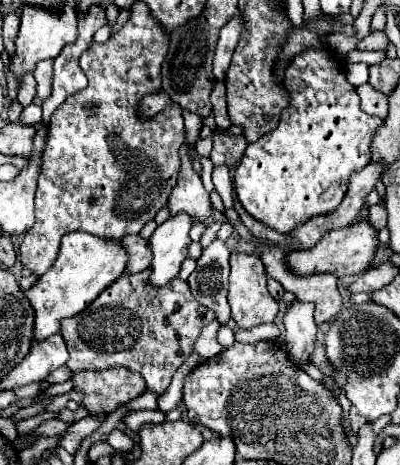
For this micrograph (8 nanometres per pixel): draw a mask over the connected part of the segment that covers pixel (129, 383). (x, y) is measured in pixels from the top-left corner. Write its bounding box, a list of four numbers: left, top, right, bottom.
[71,367,145,405]

